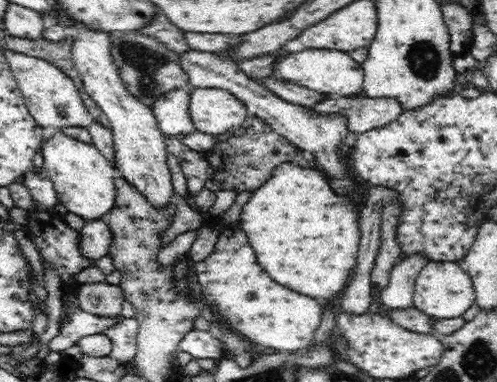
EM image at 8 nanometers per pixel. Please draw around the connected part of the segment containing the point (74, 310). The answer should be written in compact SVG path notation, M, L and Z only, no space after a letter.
M63 295L66 300L70 300L70 318L63 321L61 331L50 341L50 350L52 352L62 353L66 348L76 344L76 340L92 334L102 334L124 319L122 314L116 317L100 317L89 314L79 307L77 295Z

